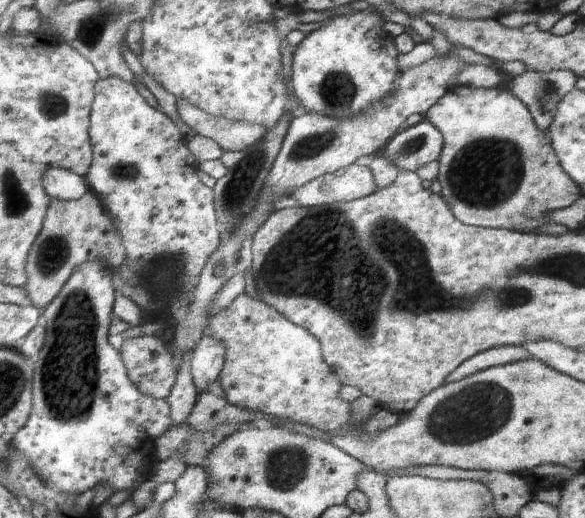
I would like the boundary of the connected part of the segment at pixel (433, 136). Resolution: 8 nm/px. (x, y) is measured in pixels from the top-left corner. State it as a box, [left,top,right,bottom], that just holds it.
[378,119,443,172]

